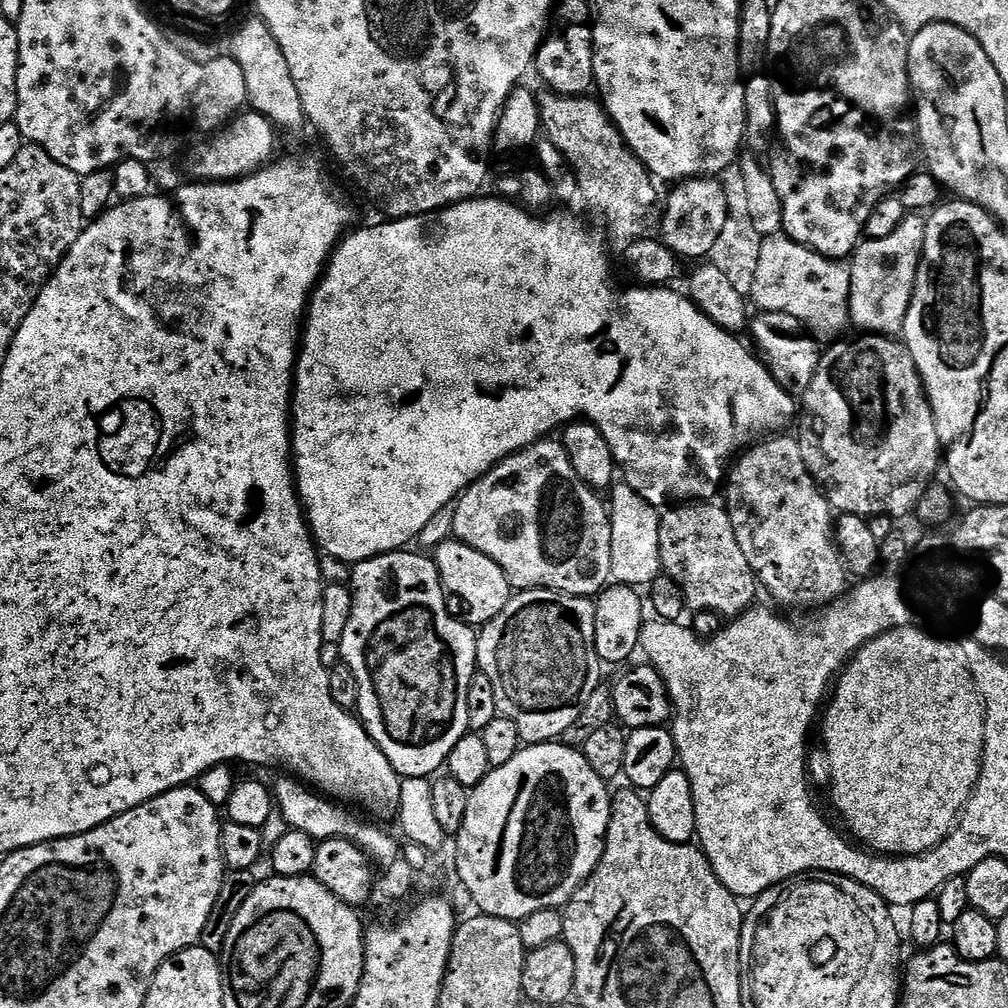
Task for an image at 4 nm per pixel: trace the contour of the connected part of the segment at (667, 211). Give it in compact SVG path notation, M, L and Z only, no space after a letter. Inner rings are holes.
M697 178L694 180L685 180L677 183L676 188L668 196L668 201L664 204L664 221L660 224L659 235L662 237L662 242L671 252L675 252L677 257L685 258L689 256L690 259L696 260L707 257L709 250L714 246L722 228L730 217L730 210L728 210L728 196L724 193L724 188L720 185L721 181L716 178Z

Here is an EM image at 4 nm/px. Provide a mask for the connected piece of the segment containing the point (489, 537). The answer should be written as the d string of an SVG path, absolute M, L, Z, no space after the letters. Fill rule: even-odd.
M545 438L536 444L531 444L528 448L521 448L513 456L508 456L495 464L484 476L481 476L475 484L464 489L462 495L455 501L456 511L454 513L454 524L451 535L455 539L462 541L466 546L486 554L506 574L508 583L516 590L527 590L529 588L546 588L549 592L563 592L565 596L587 596L595 597L604 591L610 580L612 567L608 559L610 558L610 512L607 507L596 504L597 493L592 490L581 490L582 485L577 480L571 466L569 466L568 455L564 450L563 443L556 438Z

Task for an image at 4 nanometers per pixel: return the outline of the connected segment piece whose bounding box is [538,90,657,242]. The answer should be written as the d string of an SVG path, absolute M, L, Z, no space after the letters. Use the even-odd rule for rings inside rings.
M550 90L541 91L538 96L540 127L546 139L560 151L561 158L570 169L570 176L572 172L576 179L576 188L580 191L581 198L608 223L609 234L619 242L631 242L645 235L644 227L647 226L648 219L652 216L652 207L656 204L657 185L650 179L644 165L628 151L627 144L621 139L620 132L603 107L595 99L588 99L558 96Z

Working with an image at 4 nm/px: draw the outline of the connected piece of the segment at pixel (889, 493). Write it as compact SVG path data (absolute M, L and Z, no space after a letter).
M856 334L853 340L844 340L845 338L837 339L835 342L829 343L827 347L823 349L822 355L818 363L811 369L810 375L812 375L812 381L807 384L803 389L804 392L804 404L802 400L802 407L798 412L798 425L800 424L800 436L798 435L798 443L800 446L800 458L804 463L804 469L808 472L809 476L816 481L819 489L823 492L824 497L828 499L829 504L832 505L833 509L837 513L846 516L863 516L865 518L873 518L872 516L908 516L912 511L915 510L916 504L918 508L918 503L921 501L922 495L925 493L926 488L920 485L920 479L928 480L936 472L936 467L941 467L942 464L942 449L940 446L940 439L938 438L936 427L934 426L932 418L932 409L928 405L927 397L924 395L923 385L920 383L920 376L916 373L916 367L914 366L912 360L908 357L908 351L904 349L903 343L897 342L895 339L889 338L887 336L873 336L871 334Z

